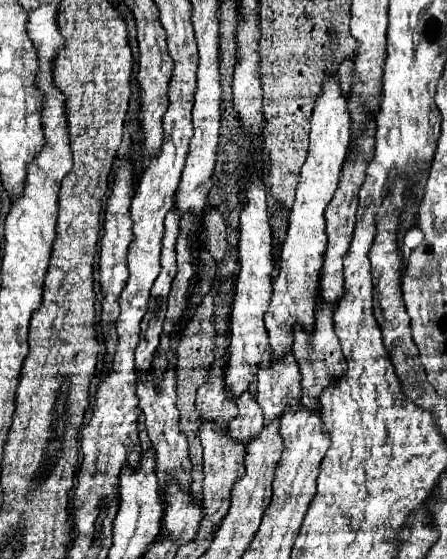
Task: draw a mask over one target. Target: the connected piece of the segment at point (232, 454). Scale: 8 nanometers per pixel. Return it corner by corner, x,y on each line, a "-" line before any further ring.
200,422
200,440
204,446
204,512
220,512
220,522
230,508
232,486
242,478
244,446
230,438
228,432
216,430
216,422

